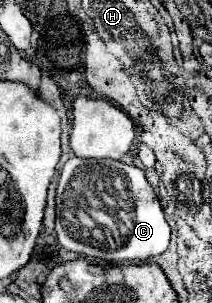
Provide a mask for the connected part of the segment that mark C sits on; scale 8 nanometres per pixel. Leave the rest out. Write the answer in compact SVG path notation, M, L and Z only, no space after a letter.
M70 157L62 171L56 189L56 233L58 243L68 251L80 253L90 259L104 259L108 263L132 263L156 257L168 249L170 243L170 225L164 219L162 205L146 181L142 169L126 165L112 159L80 159Z

